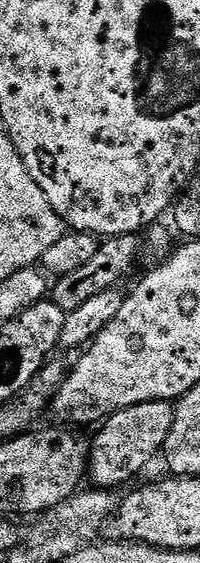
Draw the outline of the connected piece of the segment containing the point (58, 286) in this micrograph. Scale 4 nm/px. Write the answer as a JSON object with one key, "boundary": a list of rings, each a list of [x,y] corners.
{"boundary":[[[155,224],[149,227],[144,234],[146,237],[143,242],[139,235],[122,235],[105,239],[98,247],[95,256],[88,260],[81,268],[76,268],[74,272],[61,275],[51,287],[50,298],[65,313],[75,311],[76,308],[84,304],[90,296],[96,296],[97,293],[117,287],[122,278],[126,277],[143,256],[143,250],[154,257],[154,260],[165,259],[173,249],[172,236],[169,230]]]}

